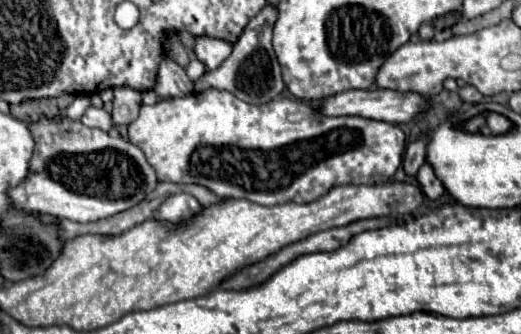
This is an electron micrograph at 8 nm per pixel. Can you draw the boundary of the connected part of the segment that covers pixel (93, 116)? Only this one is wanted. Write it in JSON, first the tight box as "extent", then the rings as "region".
{"extent":[81,106,115,132],"region":[[[93,106],[87,108],[87,112],[81,116],[81,122],[89,128],[99,128],[103,132],[109,132],[111,128],[115,128],[111,114],[105,112],[103,108],[93,108]]]}

